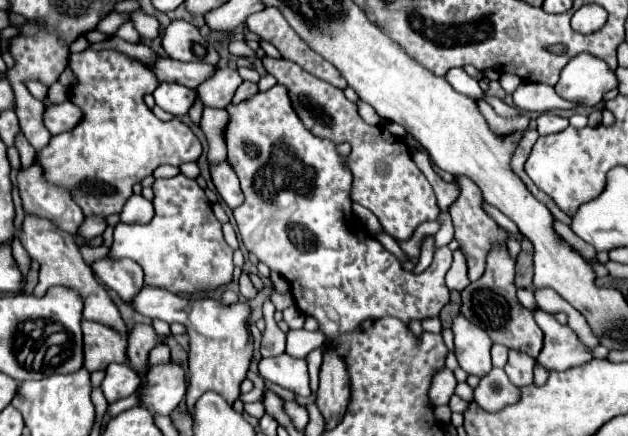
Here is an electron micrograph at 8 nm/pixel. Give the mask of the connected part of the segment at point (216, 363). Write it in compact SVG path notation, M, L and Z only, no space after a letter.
M143 286L141 292L129 304L143 316L159 318L169 324L181 322L187 326L191 350L189 350L189 390L185 396L185 404L189 412L193 410L197 398L201 398L209 390L221 394L229 404L233 404L239 398L241 394L239 386L247 376L249 362L253 356L253 340L249 336L251 310L247 304L237 302L233 306L223 306L221 302L211 298L189 300L153 286Z

